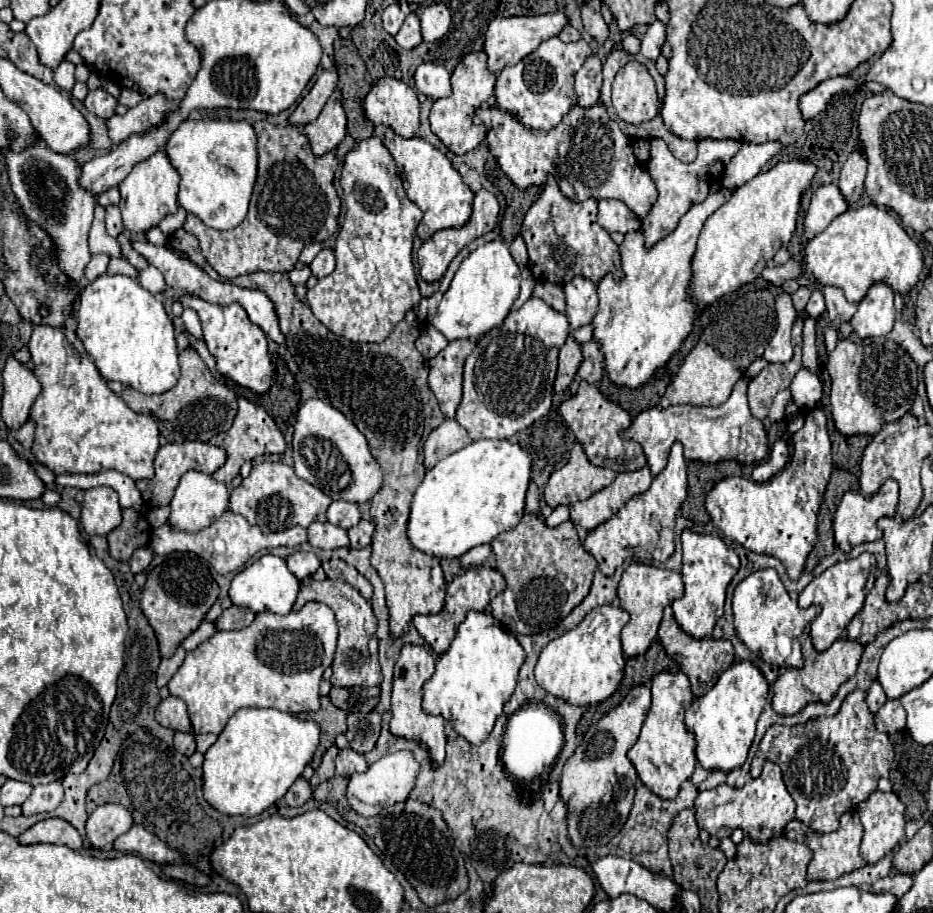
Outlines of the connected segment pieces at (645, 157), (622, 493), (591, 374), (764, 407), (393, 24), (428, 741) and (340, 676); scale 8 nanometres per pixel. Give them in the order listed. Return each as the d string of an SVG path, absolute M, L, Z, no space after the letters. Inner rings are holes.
M636 140L634 142L634 154L640 164L646 164L650 160L650 142L648 140Z
M644 466L634 472L620 472L616 480L598 490L584 502L576 502L570 506L570 520L580 524L584 530L592 530L598 524L612 518L632 496L642 494L652 482L650 468Z
M590 340L582 344L582 354L584 354L584 360L576 372L576 378L598 384L604 376L604 356L598 340Z
M798 318L792 328L792 344L794 344L794 358L786 364L768 364L756 378L748 384L748 402L750 410L756 418L764 420L768 416L770 404L778 390L788 388L794 374L802 368L800 356L802 356L802 324L804 320Z
M390 4L384 12L382 12L382 25L386 32L390 32L392 36L400 30L400 26L404 24L406 14L400 10L398 4Z
M404 644L400 658L394 666L394 684L392 684L392 720L390 720L390 732L402 738L412 738L420 744L424 744L430 750L430 756L442 764L444 762L444 748L446 748L446 734L444 724L446 720L442 716L432 716L422 710L422 684L432 676L434 672L436 654L426 646L416 644Z
M306 578L300 584L298 600L294 604L294 610L300 610L306 602L324 602L328 604L338 620L340 636L338 636L338 648L332 662L332 686L380 686L382 674L378 666L378 640L376 640L376 616L372 614L372 604L360 596L358 590L354 590L350 584L342 580L314 580Z

